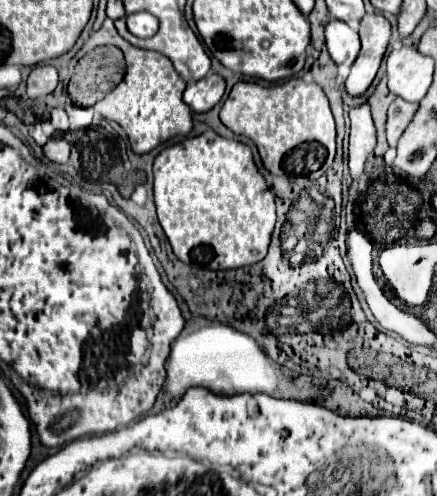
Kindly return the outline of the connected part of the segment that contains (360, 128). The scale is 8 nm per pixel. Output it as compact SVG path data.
M363 104L349 114L351 136L349 136L349 176L353 180L363 180L365 162L375 148L375 128L369 114L369 104Z

